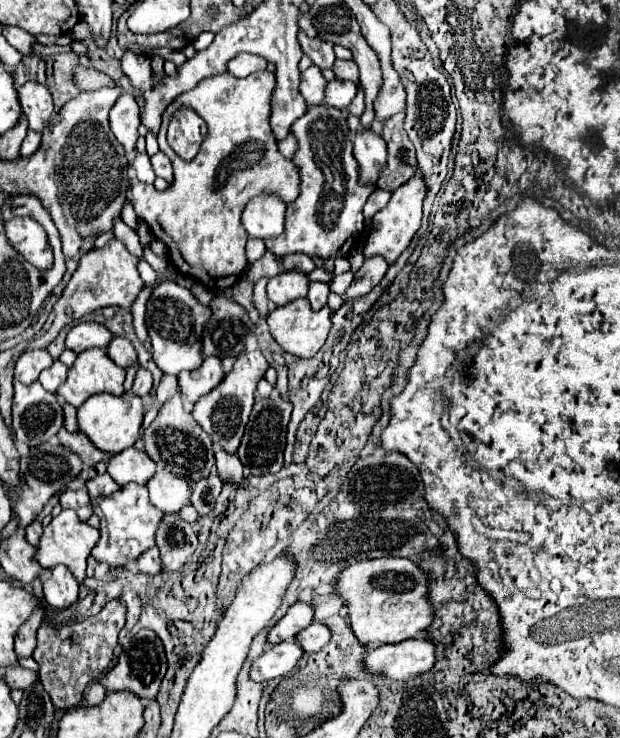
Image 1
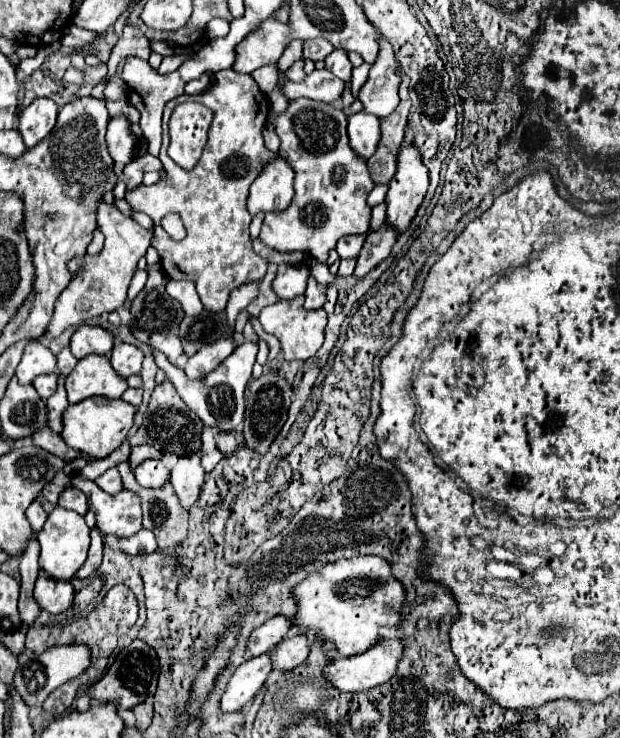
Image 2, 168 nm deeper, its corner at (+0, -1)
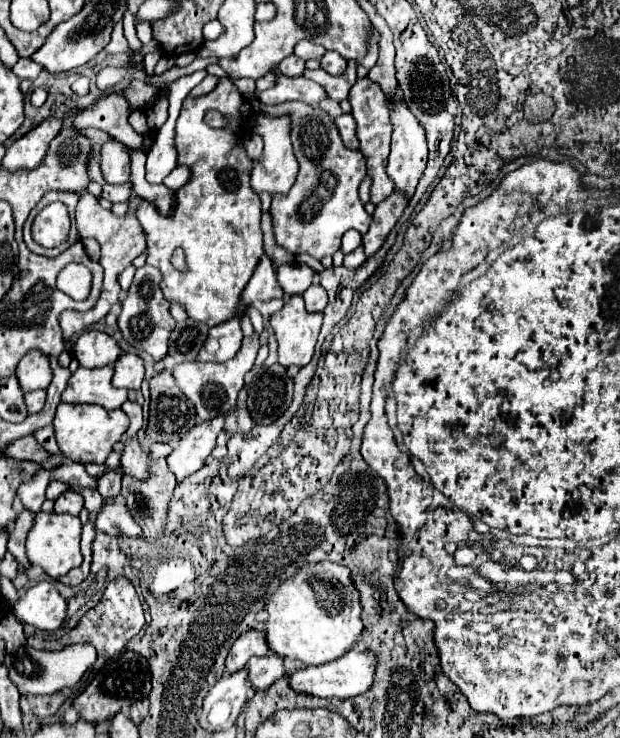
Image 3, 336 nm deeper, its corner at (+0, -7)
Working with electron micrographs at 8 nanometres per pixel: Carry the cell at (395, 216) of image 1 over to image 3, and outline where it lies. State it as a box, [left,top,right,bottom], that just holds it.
[387,95,427,197]

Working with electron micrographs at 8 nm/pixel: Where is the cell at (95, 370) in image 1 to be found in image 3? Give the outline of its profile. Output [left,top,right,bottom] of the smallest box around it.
[63,367,127,409]

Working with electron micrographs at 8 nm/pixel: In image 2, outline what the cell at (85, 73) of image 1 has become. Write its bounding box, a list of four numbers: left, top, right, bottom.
[105,77,127,101]

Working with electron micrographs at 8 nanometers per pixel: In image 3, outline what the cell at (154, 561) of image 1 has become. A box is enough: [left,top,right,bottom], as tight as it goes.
[95,497,143,537]

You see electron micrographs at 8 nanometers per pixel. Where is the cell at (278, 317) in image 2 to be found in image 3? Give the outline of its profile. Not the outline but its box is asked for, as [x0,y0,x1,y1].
[271,295,323,367]

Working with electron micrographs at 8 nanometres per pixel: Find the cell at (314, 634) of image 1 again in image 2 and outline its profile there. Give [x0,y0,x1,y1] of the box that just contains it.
[269,633,311,669]

